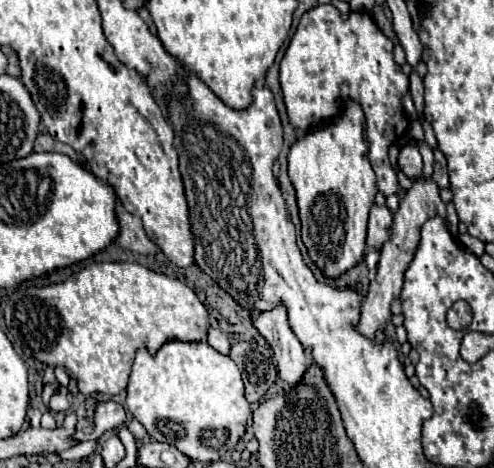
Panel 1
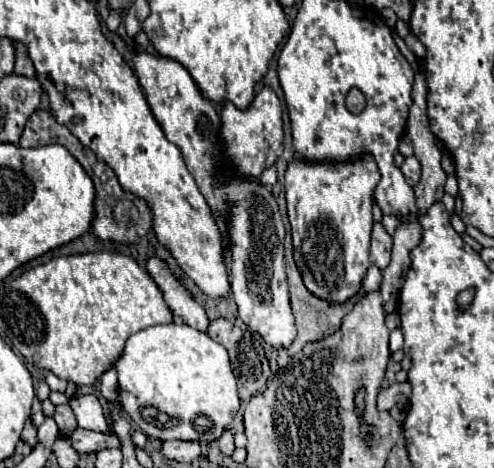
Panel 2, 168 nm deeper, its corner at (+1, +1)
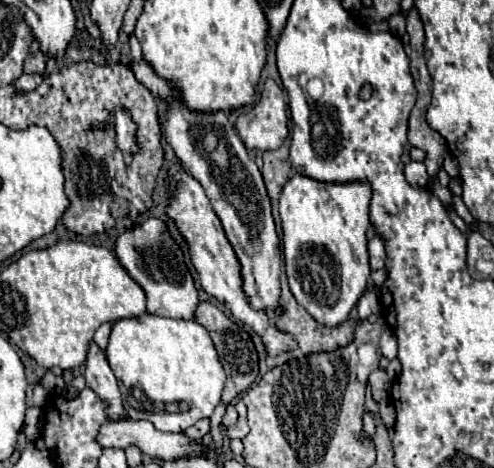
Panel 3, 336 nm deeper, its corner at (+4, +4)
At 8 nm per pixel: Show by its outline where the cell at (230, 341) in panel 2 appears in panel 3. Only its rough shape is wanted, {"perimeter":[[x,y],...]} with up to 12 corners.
{"perimeter":[[210,302],[196,322],[228,374],[222,402],[258,378],[258,354],[246,330]]}

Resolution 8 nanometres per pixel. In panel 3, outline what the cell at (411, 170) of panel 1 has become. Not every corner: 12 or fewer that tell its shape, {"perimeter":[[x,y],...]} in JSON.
{"perimeter":[[408,162],[404,168],[406,180],[416,188],[428,186],[426,166]]}

